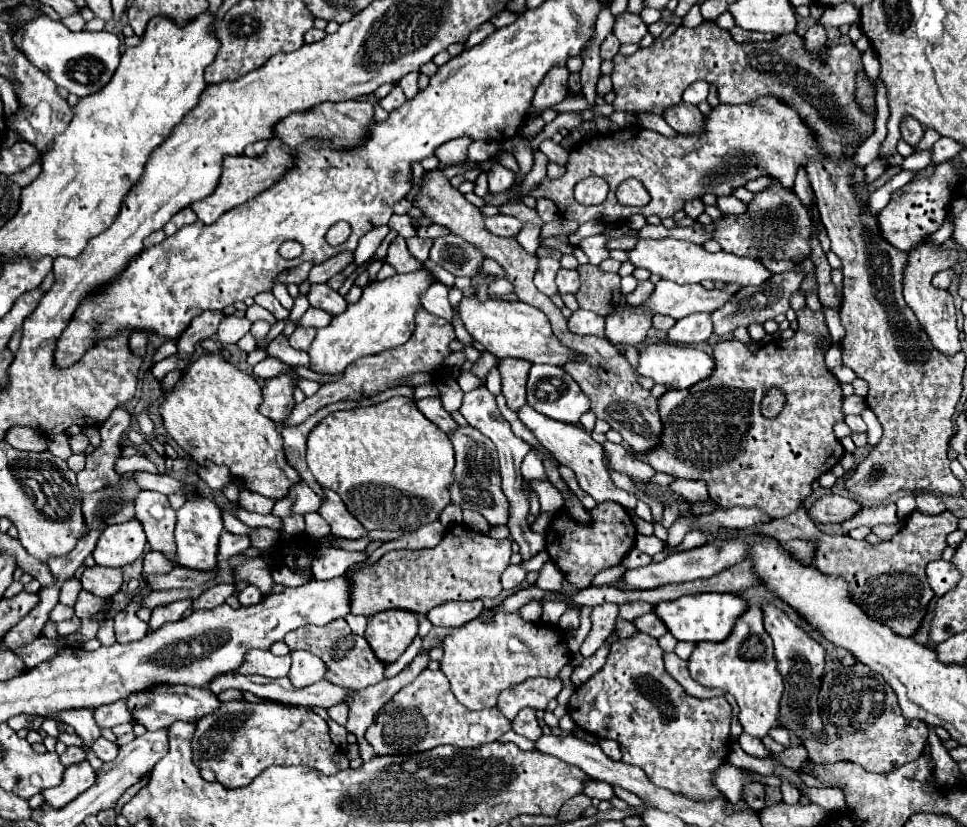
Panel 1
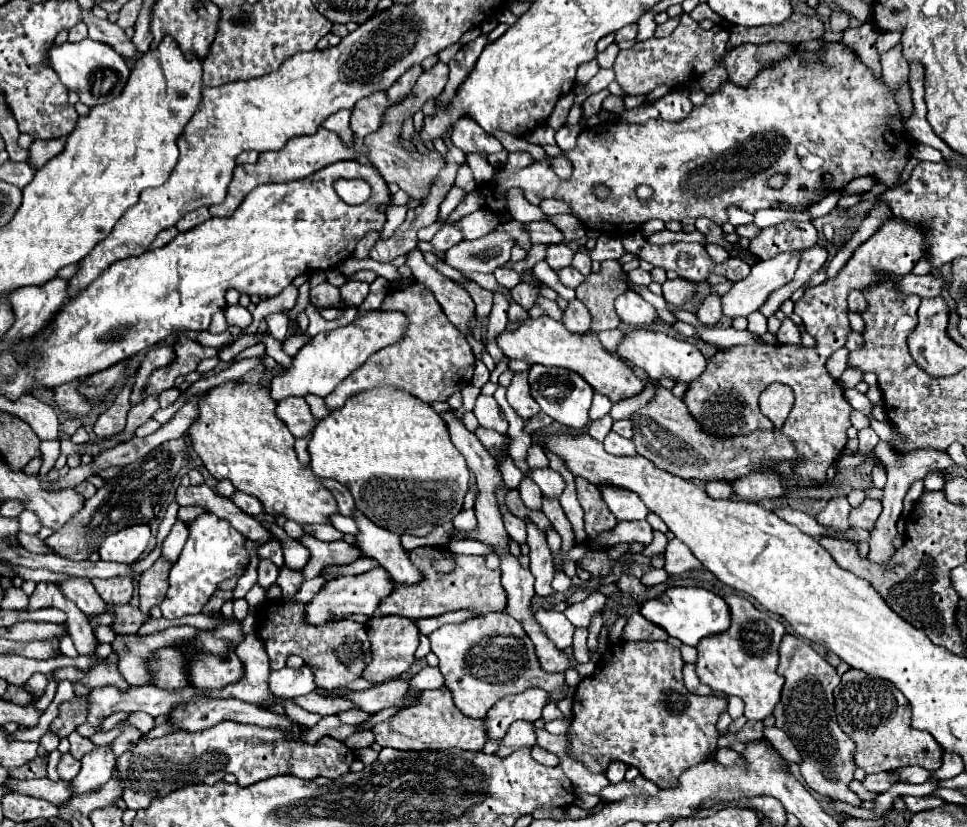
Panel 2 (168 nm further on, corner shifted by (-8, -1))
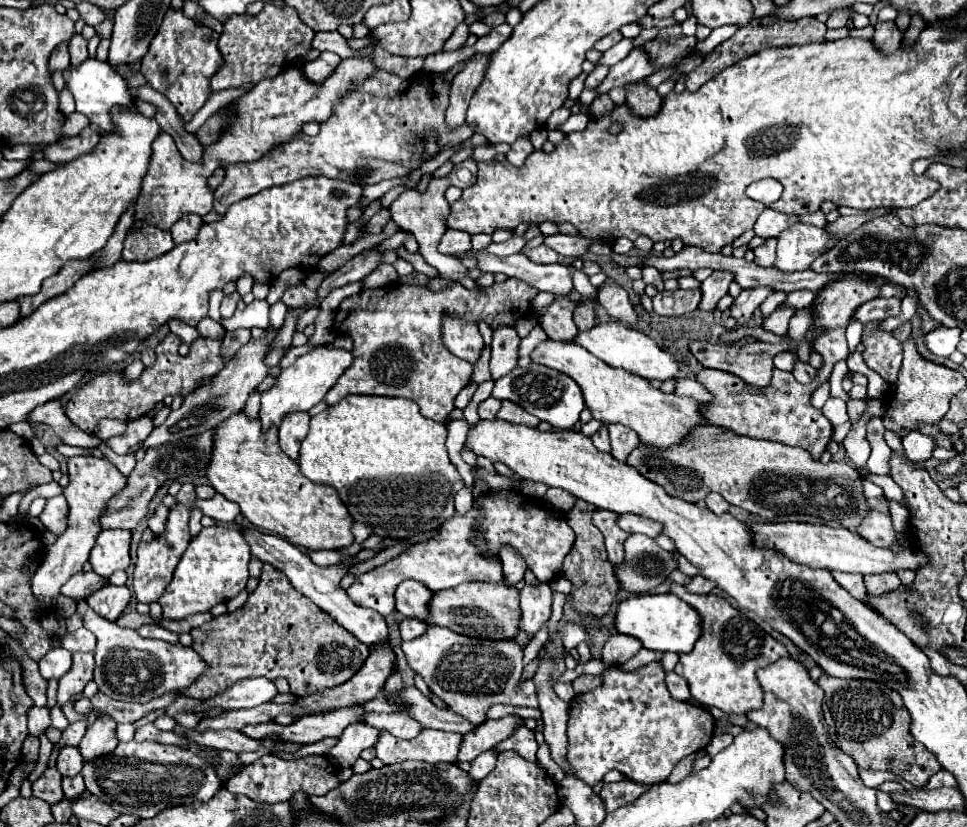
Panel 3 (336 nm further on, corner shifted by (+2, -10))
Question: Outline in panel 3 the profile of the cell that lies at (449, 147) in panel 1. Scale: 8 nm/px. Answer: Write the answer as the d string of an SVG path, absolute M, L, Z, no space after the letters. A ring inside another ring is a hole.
M477 53L469 61L465 61L465 67L453 77L451 103L447 109L447 125L449 127L459 127L465 123L465 113L467 113L469 101L471 101L475 89L483 81L487 63L489 63L489 55Z

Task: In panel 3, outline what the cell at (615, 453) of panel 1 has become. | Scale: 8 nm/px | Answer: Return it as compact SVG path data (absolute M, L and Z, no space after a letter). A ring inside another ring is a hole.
M601 425L601 429L591 437L593 439L593 445L599 449L599 451L605 451L605 453L609 453L609 437L607 437L607 427L605 425Z

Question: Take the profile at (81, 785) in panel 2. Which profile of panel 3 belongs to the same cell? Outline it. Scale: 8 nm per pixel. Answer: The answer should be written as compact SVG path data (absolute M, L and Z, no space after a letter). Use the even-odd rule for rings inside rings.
M99 713L95 723L87 727L87 733L79 745L83 759L91 761L91 759L111 753L117 747L115 731L117 731L117 723L109 715Z

